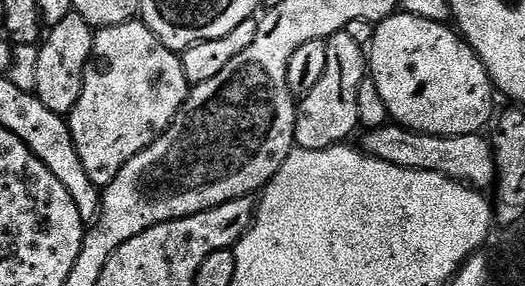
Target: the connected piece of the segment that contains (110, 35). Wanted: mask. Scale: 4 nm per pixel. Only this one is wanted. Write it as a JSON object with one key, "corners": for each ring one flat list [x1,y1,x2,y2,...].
{"corners":[[134,19,127,23,123,23,122,25,96,30,93,34,93,50,91,51,89,62,85,68,83,91,79,95,79,103,75,103,73,110,67,114,69,130,75,139,75,147,79,151,79,159,83,159,83,168,87,171,91,183,95,183,99,187,109,185,111,179,115,179,115,175,119,175,121,168,123,168,132,157,139,155,139,151,143,151,159,134,165,132,165,130,168,129,169,124,177,117,177,112,183,107,185,100,188,99,190,88,189,80,183,75,180,56,178,56,174,50,168,49,166,45,145,26,144,21]]}

